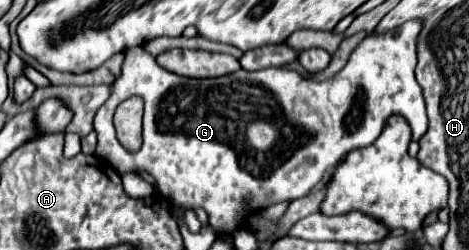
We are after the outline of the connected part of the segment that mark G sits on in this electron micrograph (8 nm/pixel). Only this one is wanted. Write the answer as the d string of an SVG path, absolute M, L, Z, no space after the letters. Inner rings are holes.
M411 19L387 33L369 33L352 52L345 67L329 81L313 81L283 67L269 67L261 71L239 69L231 75L215 79L191 79L159 67L155 57L143 47L125 49L121 75L117 77L117 83L113 83L109 99L99 107L93 119L99 141L97 155L111 163L119 173L151 173L157 191L171 205L185 205L189 209L203 207L209 215L209 225L217 233L233 233L239 227L237 217L243 213L241 203L245 197L251 199L255 209L305 197L349 151L373 145L391 115L401 115L409 123L413 141L421 139L427 129L427 115L423 93L415 79L419 33L421 19ZM133 95L143 97L145 103L143 145L137 153L127 151L119 143L113 127L113 113L117 105Z

